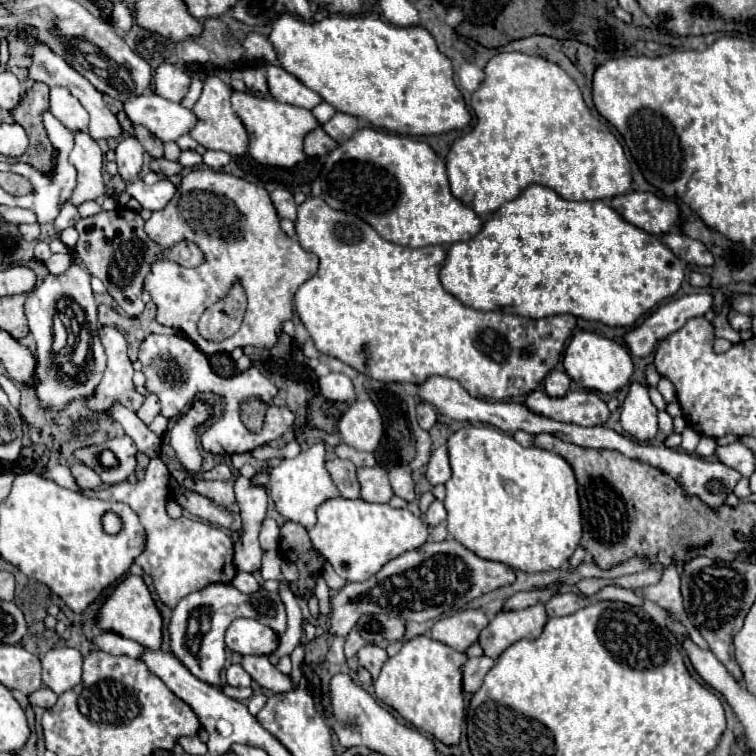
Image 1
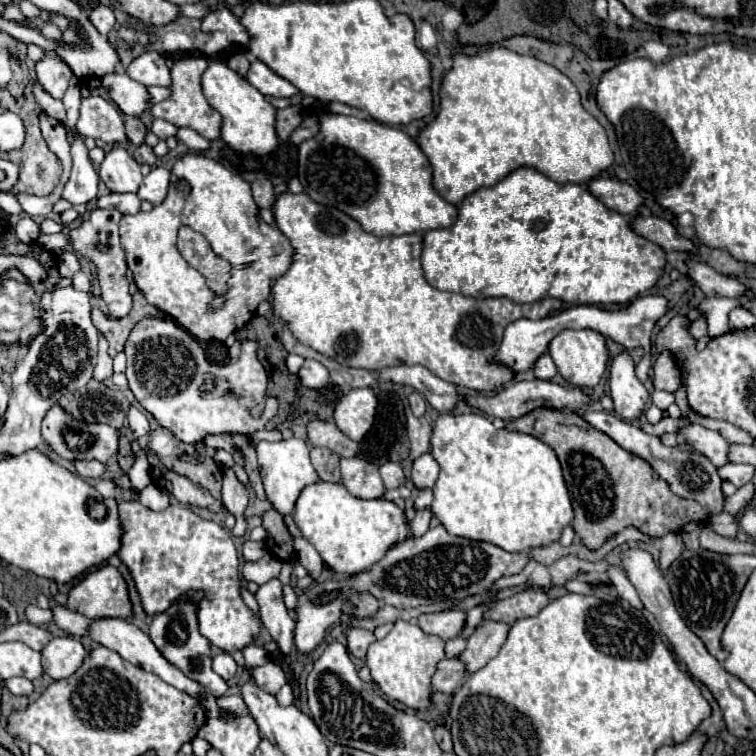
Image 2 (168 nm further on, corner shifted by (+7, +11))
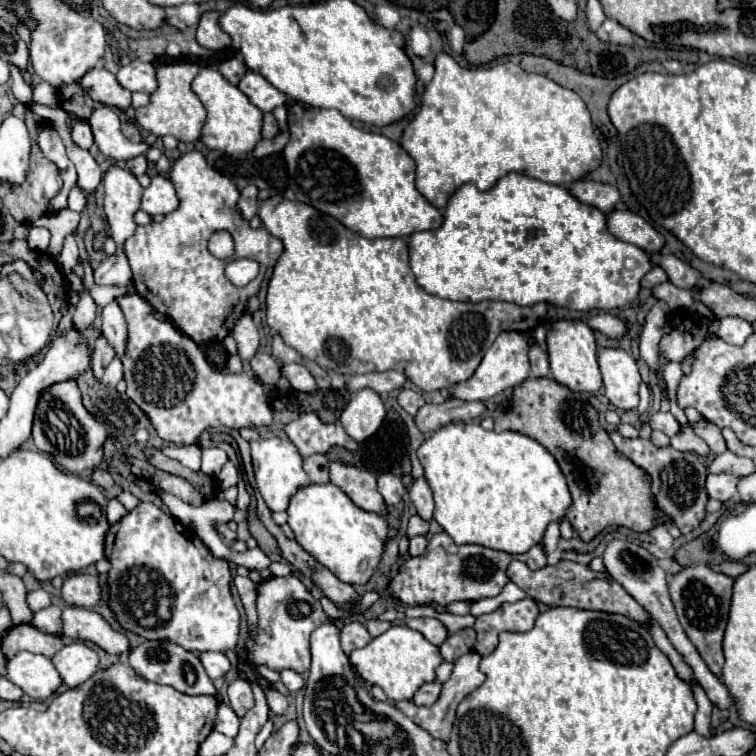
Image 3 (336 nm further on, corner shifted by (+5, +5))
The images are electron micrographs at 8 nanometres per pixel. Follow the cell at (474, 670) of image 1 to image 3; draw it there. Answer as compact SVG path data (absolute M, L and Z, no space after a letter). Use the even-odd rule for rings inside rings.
M437 682L423 684L413 696L413 704L415 706L431 706L439 698L439 690L441 690L441 686Z

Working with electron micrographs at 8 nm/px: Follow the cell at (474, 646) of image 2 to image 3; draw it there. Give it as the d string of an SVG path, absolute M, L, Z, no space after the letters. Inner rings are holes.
M469 652L465 656L461 656L459 660L455 660L453 664L453 672L451 672L451 678L443 684L441 688L441 694L439 694L439 700L431 706L415 706L411 700L401 700L401 702L395 702L395 708L401 710L407 718L411 718L417 726L421 726L423 730L427 730L433 738L439 738L443 742L447 742L449 734L451 734L451 726L453 726L453 720L455 720L455 710L459 706L459 702L471 694L479 684L483 684L483 672L479 670L479 654L475 652Z

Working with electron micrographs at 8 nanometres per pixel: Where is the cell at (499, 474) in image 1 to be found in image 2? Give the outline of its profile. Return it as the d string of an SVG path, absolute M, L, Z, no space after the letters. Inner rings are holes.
M441 414L435 422L433 428L433 436L431 436L431 446L433 446L433 456L441 466L437 484L433 486L433 504L431 510L437 516L437 520L447 528L449 534L453 536L463 536L469 540L483 540L483 542L491 542L507 552L527 552L531 548L543 548L549 546L553 542L557 542L561 538L561 532L565 526L569 526L573 522L573 506L571 506L571 498L569 498L569 490L565 486L563 474L561 474L561 464L557 460L557 454L553 452L553 448L549 448L545 442L537 440L535 436L529 434L521 434L521 432L509 432L509 430L497 430L485 416L481 414Z

